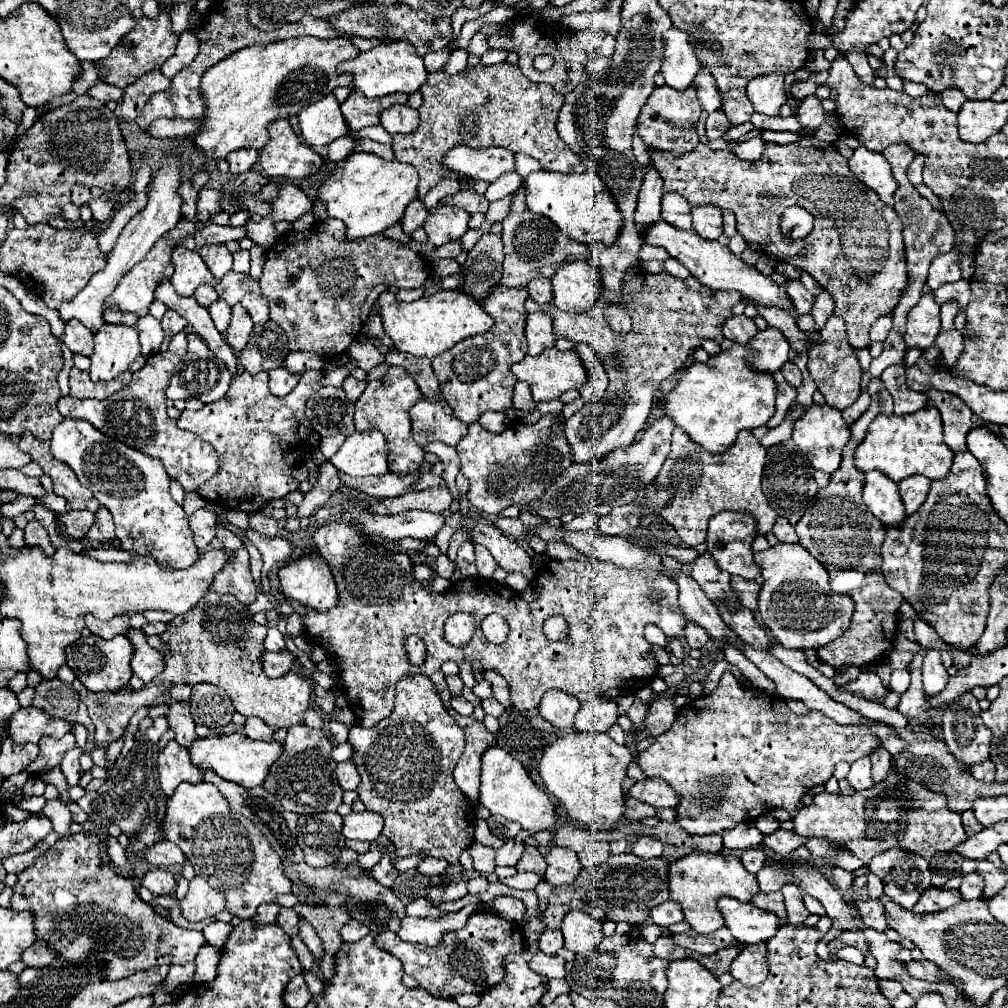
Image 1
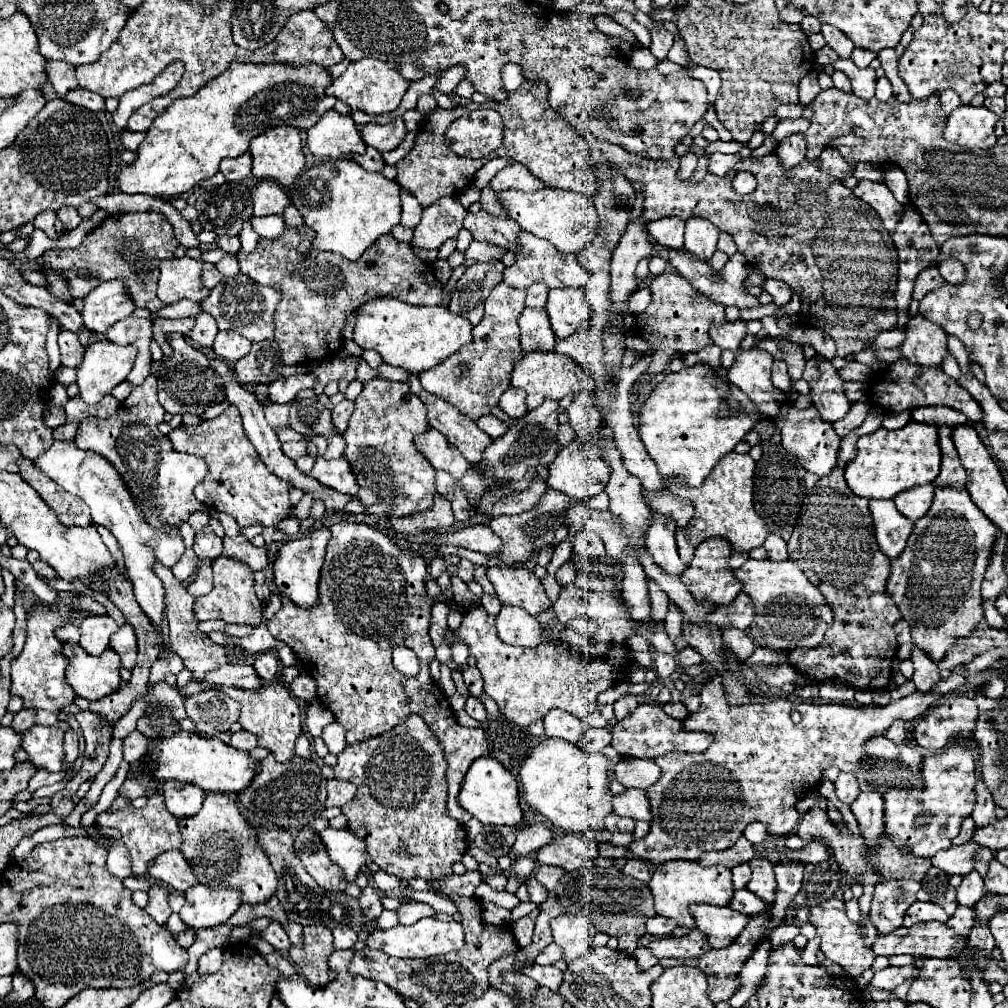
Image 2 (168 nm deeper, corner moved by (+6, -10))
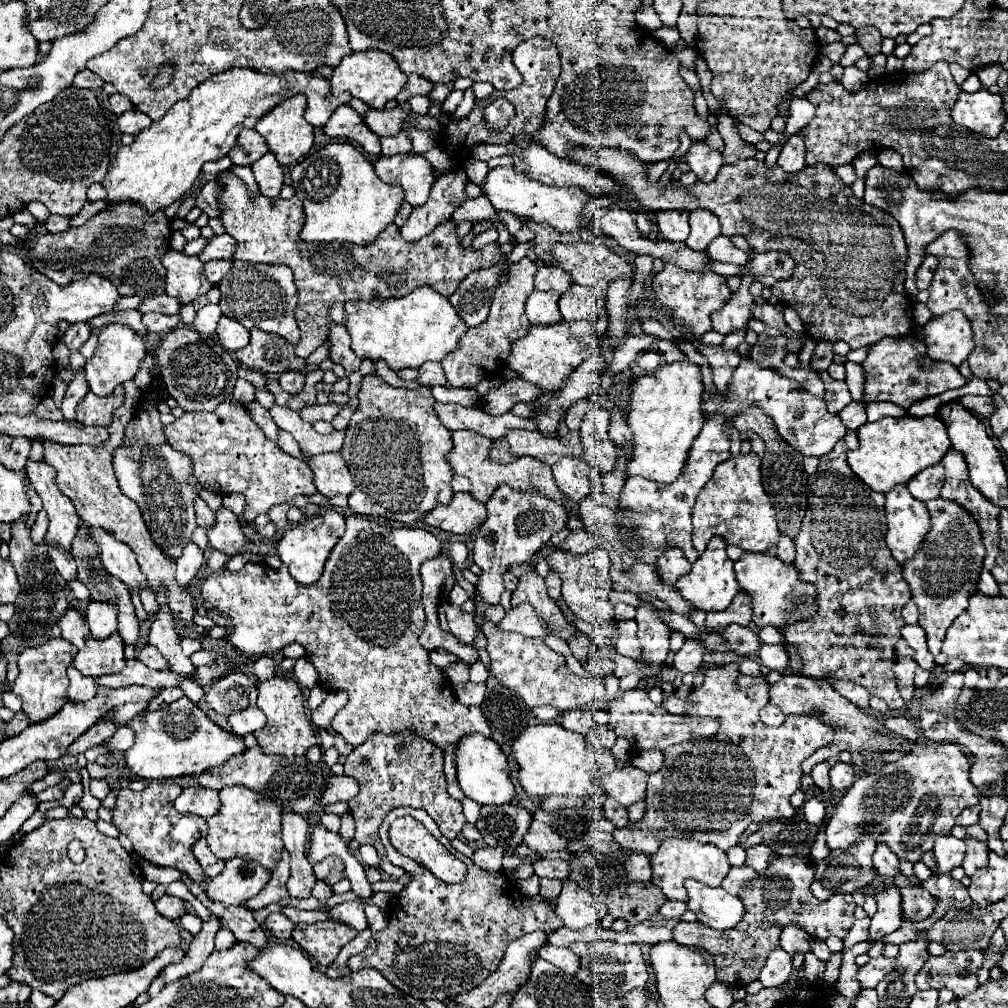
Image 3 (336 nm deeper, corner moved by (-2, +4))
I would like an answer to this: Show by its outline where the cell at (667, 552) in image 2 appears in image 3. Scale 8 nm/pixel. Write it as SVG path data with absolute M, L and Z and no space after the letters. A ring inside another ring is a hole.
M668 548L656 562L656 574L662 578L662 584L676 584L682 576L690 572L692 564L678 552L678 548Z

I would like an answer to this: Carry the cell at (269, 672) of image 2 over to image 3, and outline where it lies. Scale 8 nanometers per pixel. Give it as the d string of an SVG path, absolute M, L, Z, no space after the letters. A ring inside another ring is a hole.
M262 656L254 662L254 676L258 678L258 682L266 682L270 678L274 678L276 674L276 662L270 656Z

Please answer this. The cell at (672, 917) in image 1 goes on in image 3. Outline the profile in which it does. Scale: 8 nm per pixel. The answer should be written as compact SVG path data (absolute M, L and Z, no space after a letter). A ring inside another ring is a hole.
M666 900L664 906L660 908L660 914L664 918L680 918L686 912L686 904L684 902L676 902L676 900Z

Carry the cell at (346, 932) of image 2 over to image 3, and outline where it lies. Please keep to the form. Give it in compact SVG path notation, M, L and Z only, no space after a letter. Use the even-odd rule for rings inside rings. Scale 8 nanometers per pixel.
M350 900L350 902L342 902L338 906L332 908L332 918L334 920L344 920L346 924L354 926L358 932L366 930L366 916L364 916L364 902L360 900Z

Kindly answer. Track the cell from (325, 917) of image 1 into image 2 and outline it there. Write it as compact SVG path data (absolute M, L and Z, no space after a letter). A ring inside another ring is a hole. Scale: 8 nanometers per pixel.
M306 926L304 946L290 950L290 958L312 986L328 984L328 956L334 952L332 932L326 926Z

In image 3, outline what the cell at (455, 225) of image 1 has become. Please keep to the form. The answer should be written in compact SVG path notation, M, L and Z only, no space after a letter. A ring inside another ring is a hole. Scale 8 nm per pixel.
M462 168L440 174L430 190L426 204L416 206L406 224L400 228L402 238L408 242L416 242L424 238L428 232L432 232L438 226L438 222L450 218L454 208L466 200L466 182L468 178Z

